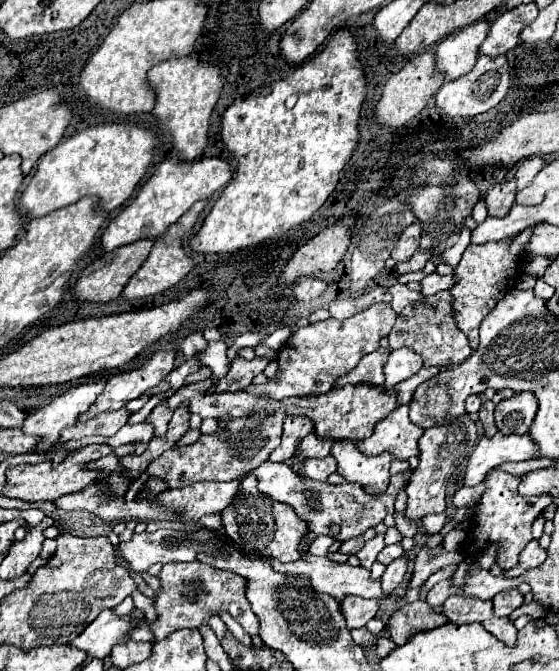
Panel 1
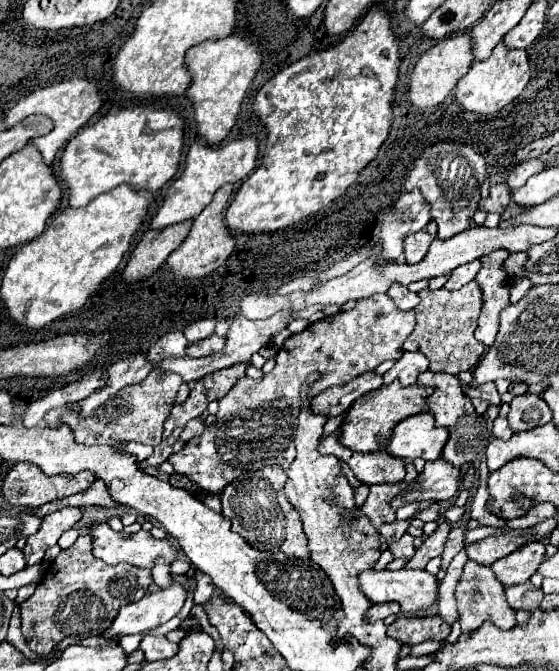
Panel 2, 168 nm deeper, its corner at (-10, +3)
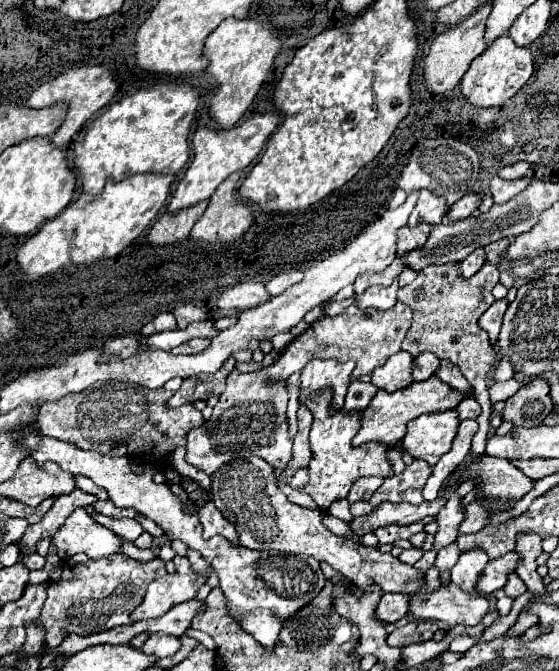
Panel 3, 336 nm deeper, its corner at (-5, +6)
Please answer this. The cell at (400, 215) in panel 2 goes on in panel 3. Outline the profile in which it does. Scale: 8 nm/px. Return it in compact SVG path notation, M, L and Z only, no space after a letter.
M421 189L419 201L417 201L417 205L409 217L409 225L417 225L419 221L427 221L431 225L437 225L437 223L441 223L445 213L447 213L445 197L431 193L427 189Z

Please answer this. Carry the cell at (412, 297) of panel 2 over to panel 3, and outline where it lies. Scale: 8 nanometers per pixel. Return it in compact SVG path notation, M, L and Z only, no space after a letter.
M393 281L393 285L389 287L371 287L365 289L361 295L355 295L355 303L359 309L391 309L397 303L397 281Z

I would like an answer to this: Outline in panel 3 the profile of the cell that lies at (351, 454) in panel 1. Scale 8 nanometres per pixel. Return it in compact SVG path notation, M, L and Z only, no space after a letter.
M329 387L321 389L319 393L313 393L305 399L299 399L301 405L305 405L313 413L313 425L311 425L311 461L309 461L309 483L303 487L303 493L307 493L321 511L327 511L331 503L339 499L347 499L351 485L361 477L389 477L393 475L391 465L387 461L387 445L373 441L365 443L361 447L353 447L351 439L359 431L359 413L343 413L341 409L333 409L333 391Z

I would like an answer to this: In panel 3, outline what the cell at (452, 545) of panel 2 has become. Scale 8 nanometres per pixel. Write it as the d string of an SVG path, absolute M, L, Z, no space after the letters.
M475 501L475 503L469 503L467 509L465 509L465 519L463 523L459 525L459 533L473 533L473 531L481 531L491 519L491 511Z

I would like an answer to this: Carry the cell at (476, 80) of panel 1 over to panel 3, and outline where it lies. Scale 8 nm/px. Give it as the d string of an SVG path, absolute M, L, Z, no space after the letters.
M501 35L495 39L487 51L477 57L465 77L461 79L461 89L463 95L477 107L495 107L511 99L533 75L533 57L529 47L519 47L511 41L509 35Z

